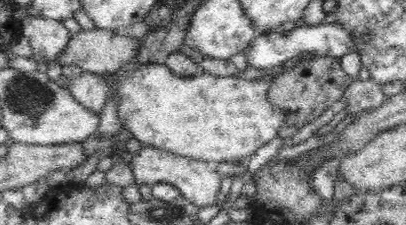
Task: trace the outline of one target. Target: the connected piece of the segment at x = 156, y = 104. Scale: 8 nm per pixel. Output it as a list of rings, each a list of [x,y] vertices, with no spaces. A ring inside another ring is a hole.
[[[138,57],[132,64],[123,68],[120,72],[116,72],[115,75],[117,75],[117,87],[113,87],[111,83],[108,83],[110,84],[110,95],[114,90],[118,90],[118,94],[122,97],[122,103],[120,103],[120,121],[121,124],[126,124],[126,128],[130,130],[130,136],[133,136],[142,144],[156,146],[160,149],[168,150],[173,154],[206,161],[212,165],[218,162],[236,163],[236,161],[248,160],[260,147],[264,147],[264,145],[268,145],[272,139],[276,139],[276,137],[278,137],[278,131],[286,126],[286,121],[289,119],[286,110],[270,100],[270,83],[273,82],[273,77],[268,79],[245,79],[235,75],[231,77],[222,77],[222,75],[220,75],[220,77],[218,77],[218,75],[212,75],[212,73],[206,72],[204,72],[204,75],[199,73],[192,77],[184,77],[173,75],[170,70],[166,68],[166,65],[151,64],[148,66],[138,66]]]

